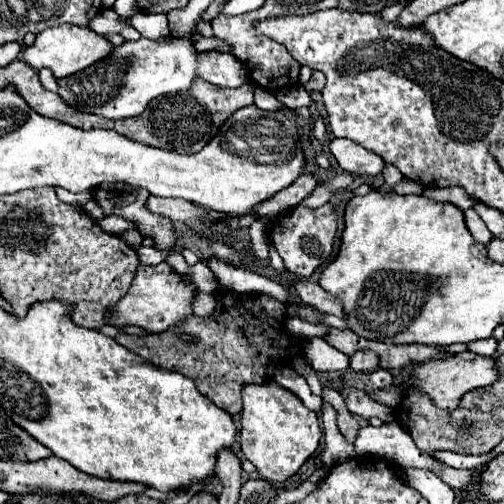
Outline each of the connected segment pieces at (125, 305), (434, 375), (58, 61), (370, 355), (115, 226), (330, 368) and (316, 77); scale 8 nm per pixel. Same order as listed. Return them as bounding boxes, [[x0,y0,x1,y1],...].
[[106,262,196,332],[414,352,500,410],[24,24,114,78],[350,350,378,372],[100,216,134,236],[304,337,348,372],[304,72,326,92]]

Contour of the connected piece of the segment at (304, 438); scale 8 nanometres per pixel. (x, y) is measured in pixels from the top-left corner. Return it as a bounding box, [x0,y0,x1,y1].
[240,380,320,482]

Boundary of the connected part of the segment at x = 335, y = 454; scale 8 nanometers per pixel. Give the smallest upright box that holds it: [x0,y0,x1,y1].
[320,402,357,467]

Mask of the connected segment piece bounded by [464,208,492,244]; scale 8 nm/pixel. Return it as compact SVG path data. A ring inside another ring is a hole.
M472 208L464 210L464 220L466 220L466 226L468 226L470 234L476 238L476 242L480 242L480 244L488 244L488 242L492 240L492 234L490 234L490 230L486 228L484 220L482 220Z

